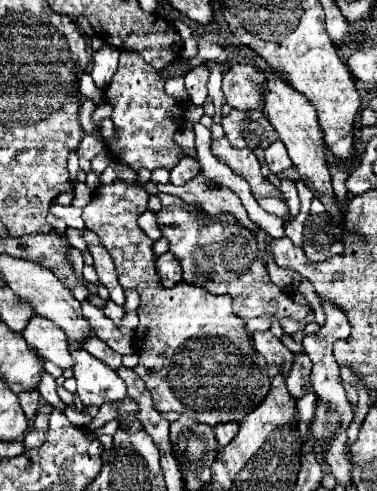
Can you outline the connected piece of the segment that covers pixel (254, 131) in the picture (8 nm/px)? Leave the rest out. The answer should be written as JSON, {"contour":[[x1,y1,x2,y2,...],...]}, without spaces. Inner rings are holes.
{"contour":[[231,111,221,119,221,127,233,147,267,149,277,141,277,131,263,111]]}

